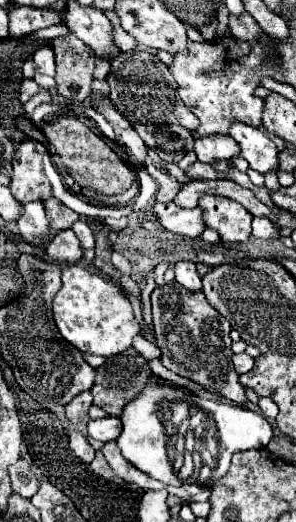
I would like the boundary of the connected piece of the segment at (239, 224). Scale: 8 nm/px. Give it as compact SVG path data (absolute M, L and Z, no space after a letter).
M210 196L200 198L198 206L204 210L204 224L216 230L222 242L246 242L252 234L252 214L232 198Z

